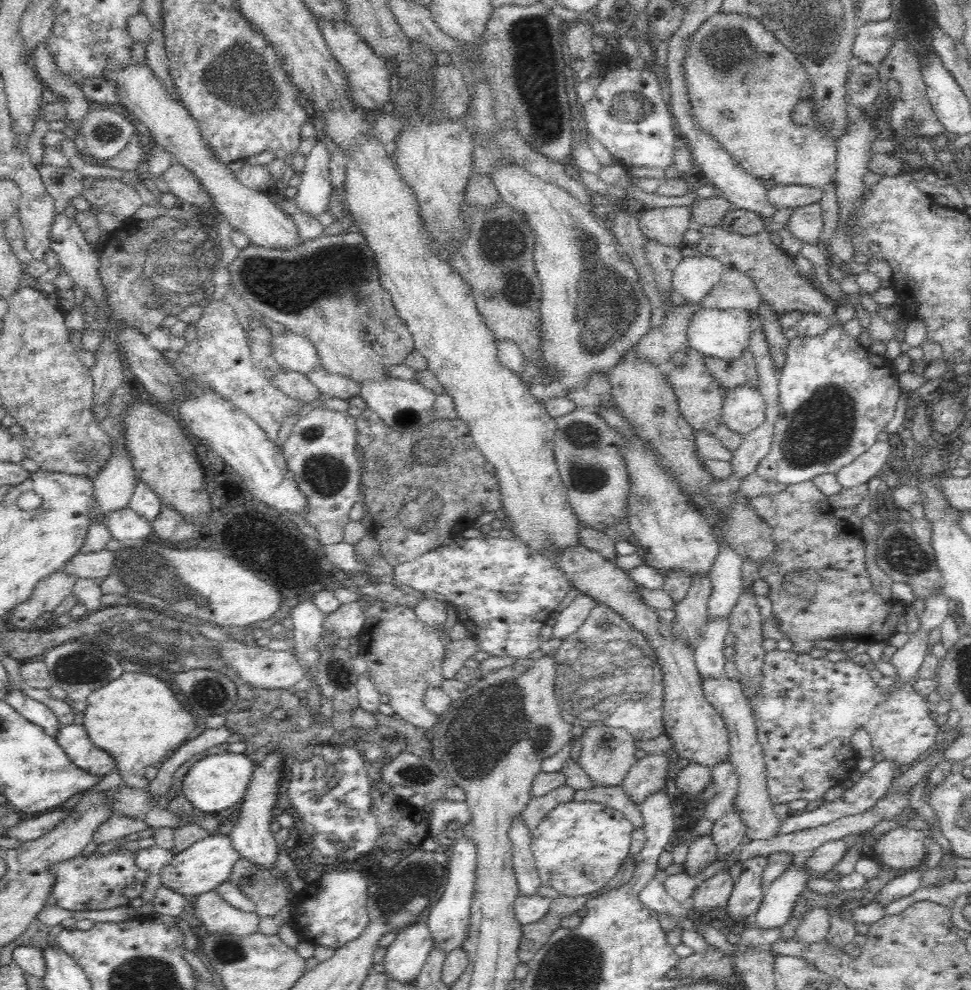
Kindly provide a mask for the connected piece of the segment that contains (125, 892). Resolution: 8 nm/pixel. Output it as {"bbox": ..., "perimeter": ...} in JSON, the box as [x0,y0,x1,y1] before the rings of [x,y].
{"bbox":[51,849,149,912],"perimeter":[[[127,849],[111,851],[102,857],[94,853],[88,859],[80,853],[76,858],[61,862],[55,868],[57,879],[51,892],[51,901],[64,910],[80,912],[128,905],[131,900],[140,897],[149,875],[149,871],[140,869],[134,862],[135,857],[132,857]]]}

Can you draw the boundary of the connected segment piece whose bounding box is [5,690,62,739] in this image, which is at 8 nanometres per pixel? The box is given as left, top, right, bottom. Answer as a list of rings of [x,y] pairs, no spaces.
[[[20,690],[10,694],[5,702],[14,707],[14,710],[17,710],[26,720],[38,727],[42,727],[46,735],[50,735],[52,739],[57,737],[58,731],[62,726],[54,714],[51,713],[51,710],[44,704],[26,698]]]

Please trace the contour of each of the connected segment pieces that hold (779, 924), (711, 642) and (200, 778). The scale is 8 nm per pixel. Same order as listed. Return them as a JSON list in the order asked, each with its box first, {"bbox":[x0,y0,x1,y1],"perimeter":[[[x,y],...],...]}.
[{"bbox":[754,860,812,930],"perimeter":[[[792,860],[770,885],[754,916],[754,926],[762,930],[781,929],[790,920],[798,898],[812,879],[807,860],[804,864]]]},{"bbox":[694,612,732,678],"perimeter":[[[732,612],[727,616],[717,617],[707,624],[694,654],[696,668],[703,678],[725,677],[727,658],[724,656],[724,648],[726,636],[730,633],[730,624]]]},{"bbox":[182,752,256,814],"perimeter":[[[232,752],[207,755],[195,762],[183,778],[182,794],[195,809],[212,814],[242,802],[256,764],[245,754]]]}]

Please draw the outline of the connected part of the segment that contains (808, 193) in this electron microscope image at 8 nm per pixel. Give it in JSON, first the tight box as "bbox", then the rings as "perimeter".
{"bbox":[767,185,821,211],"perimeter":[[[798,185],[778,186],[768,189],[767,202],[769,206],[778,210],[794,211],[796,208],[808,206],[808,204],[819,203],[821,200],[821,189],[818,187],[806,187]]]}

